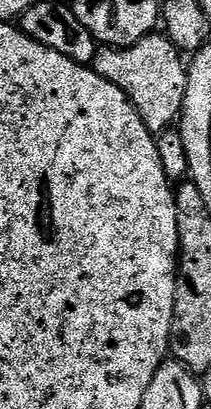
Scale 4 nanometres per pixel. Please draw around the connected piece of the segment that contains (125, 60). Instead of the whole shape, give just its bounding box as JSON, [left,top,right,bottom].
[91,35,189,134]

